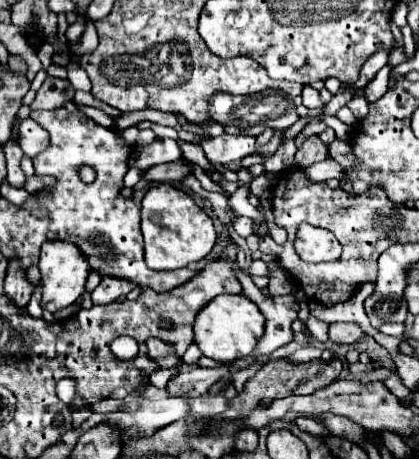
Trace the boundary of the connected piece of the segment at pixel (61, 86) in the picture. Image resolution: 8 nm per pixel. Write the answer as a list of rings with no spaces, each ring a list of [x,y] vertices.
[[[46,78],[46,80],[54,80],[54,90],[44,90],[44,92],[52,92],[52,94],[46,94],[44,98],[44,108],[60,108],[64,106],[64,102],[68,100],[74,100],[74,88],[68,80],[60,80],[60,78]]]

